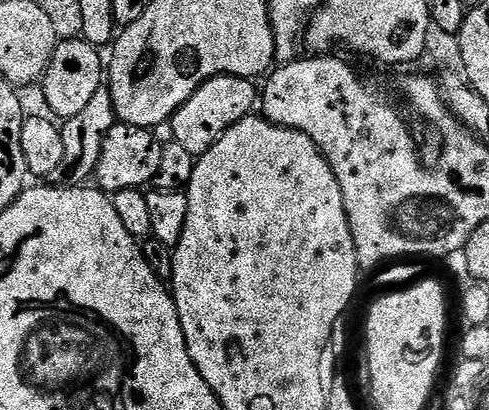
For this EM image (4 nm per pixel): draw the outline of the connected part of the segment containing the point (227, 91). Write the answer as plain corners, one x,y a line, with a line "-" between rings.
218,75
207,79
199,86
197,93
177,109
177,113
169,121
171,127
170,138
180,143
184,149
189,149
196,157
204,155
226,131
233,129
237,121
252,114
257,107
257,87
249,79
233,77
232,75

